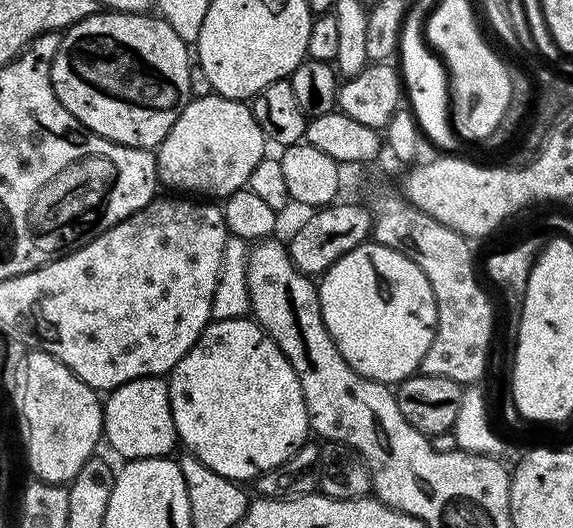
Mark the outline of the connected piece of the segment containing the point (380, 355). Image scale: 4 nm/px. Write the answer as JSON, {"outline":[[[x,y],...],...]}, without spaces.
{"outline":[[[365,242],[334,262],[318,280],[320,309],[326,330],[338,346],[342,358],[358,374],[380,384],[395,386],[420,371],[422,358],[430,350],[436,333],[436,303],[426,282],[426,274],[418,270],[410,258],[375,242]]]}

